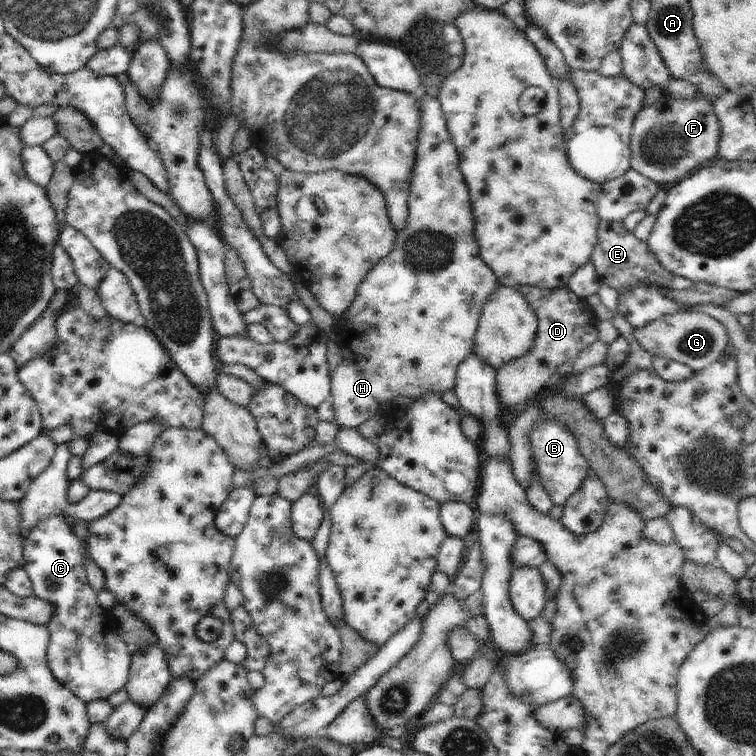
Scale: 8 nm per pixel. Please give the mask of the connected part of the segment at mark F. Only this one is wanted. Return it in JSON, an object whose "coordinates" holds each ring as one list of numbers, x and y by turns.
{"coordinates":[[697,94,693,98,675,100,664,95,659,103,642,108,634,120,631,169,665,188,674,185,717,160,722,130,714,103,705,97]]}

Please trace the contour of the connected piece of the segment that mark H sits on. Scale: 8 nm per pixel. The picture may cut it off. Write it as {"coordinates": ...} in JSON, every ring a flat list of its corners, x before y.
{"coordinates":[[421,92,418,96,419,105,419,134,417,135,417,148,415,151,415,164,412,168,411,182,409,186,409,200,407,201,408,219,401,232,397,232,392,251,385,258,382,258,362,280,358,286,356,297,345,315,336,317,336,327,332,333,335,342,339,342,344,350,341,352,342,362,330,374,331,379,331,398,335,424,342,429,358,429,365,421,371,420,378,410,385,404,390,403,397,396,407,396,418,399,425,394,440,394,446,391,453,391,456,383,456,372,460,362,465,360,470,354,473,354,475,348,475,333,479,324,479,319,484,307,484,302,500,286,498,278,494,272,484,263,480,257,478,242,474,237,474,218,472,217,471,201,469,198,469,189,464,181,464,176,459,168,460,158,457,154,454,142,446,127,446,120,441,110,438,98]]}

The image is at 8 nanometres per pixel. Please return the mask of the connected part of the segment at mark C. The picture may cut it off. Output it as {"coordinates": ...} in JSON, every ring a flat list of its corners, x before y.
{"coordinates":[[52,515,37,523,24,538,23,566,33,585,34,596,48,602,53,608,52,619,47,623,49,629,49,644,47,647,47,662,51,674,60,685,66,686,84,703,103,699,125,687,128,681,132,652,130,646,112,630,112,616,100,607,97,593,87,582,84,569,84,552,86,549,77,540,71,530,71,520,62,515]]}

